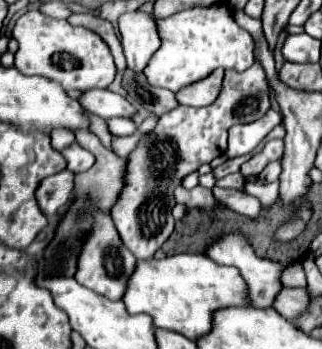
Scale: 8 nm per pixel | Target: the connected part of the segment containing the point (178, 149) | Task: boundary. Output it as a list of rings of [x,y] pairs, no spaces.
[[[255,59],[255,63],[241,73],[235,69],[225,71],[221,93],[211,105],[179,105],[159,117],[155,131],[151,135],[145,135],[139,141],[137,149],[129,155],[127,187],[121,201],[111,211],[121,241],[139,261],[153,257],[155,251],[161,249],[161,245],[173,233],[171,209],[175,205],[175,199],[171,199],[171,191],[175,189],[175,185],[179,185],[185,175],[197,171],[203,163],[211,163],[215,157],[225,153],[227,131],[231,125],[251,123],[263,117],[269,107],[271,101],[265,71],[261,67],[261,61]]]

